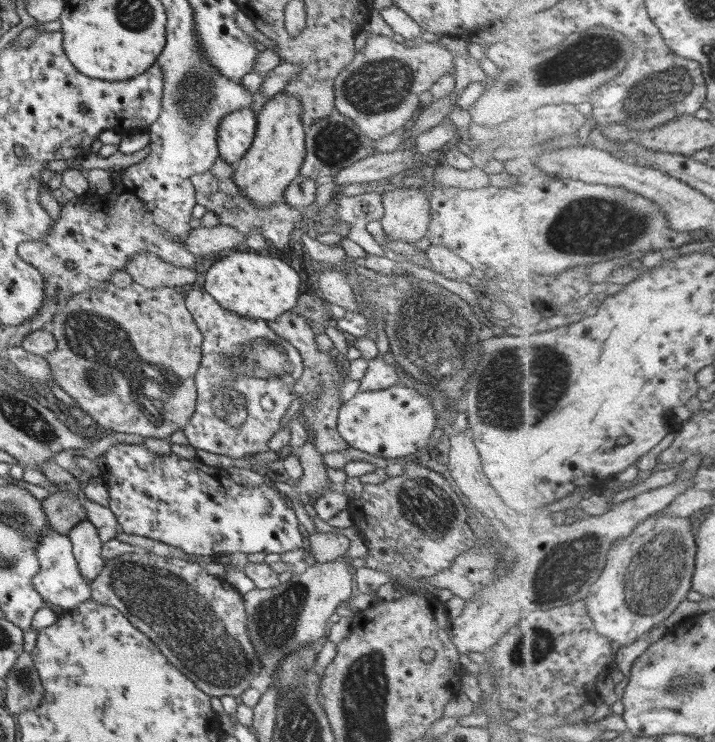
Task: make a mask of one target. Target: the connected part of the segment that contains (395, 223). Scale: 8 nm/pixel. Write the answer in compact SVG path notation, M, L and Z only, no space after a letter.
M424 188L380 190L383 214L378 221L384 236L413 243L425 236L430 215L427 193Z

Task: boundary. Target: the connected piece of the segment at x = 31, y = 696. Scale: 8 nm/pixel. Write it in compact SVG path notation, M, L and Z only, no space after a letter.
M22 651L15 659L4 682L6 683L3 692L4 703L9 714L15 717L24 710L39 706L43 688L41 688L30 653Z

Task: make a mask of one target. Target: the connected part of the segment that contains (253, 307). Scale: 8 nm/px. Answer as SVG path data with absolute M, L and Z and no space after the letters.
M227 251L215 258L203 276L203 290L225 310L239 316L264 321L295 310L299 293L299 276L286 260L260 255L257 252Z

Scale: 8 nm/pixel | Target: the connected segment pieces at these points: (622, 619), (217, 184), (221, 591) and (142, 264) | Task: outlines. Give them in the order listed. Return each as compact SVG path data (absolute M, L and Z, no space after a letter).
M657 514L639 522L631 536L613 541L605 570L584 598L600 635L609 638L616 646L629 646L651 634L659 622L667 622L667 618L687 602L689 590L695 591L696 555L699 554L696 532L690 517L661 517Z
M218 157L215 159L212 168L192 177L190 183L194 186L195 199L205 207L207 212L214 212L218 215L219 225L232 226L245 238L249 229L257 228L256 230L269 243L269 247L286 248L290 240L290 232L300 217L299 209L293 209L284 203L278 203L271 207L255 207L234 185L232 181L233 168L234 165L227 164Z
M144 551L121 554L105 560L99 575L91 581L91 601L115 608L139 632L154 642L159 652L207 696L239 696L261 672L261 666L247 638L243 598L223 578L209 576L202 564L183 555L159 557Z
M138 252L134 254L124 269L132 282L140 284L143 288L159 288L160 286L181 286L187 288L195 282L193 269L179 268L151 254L150 252Z

